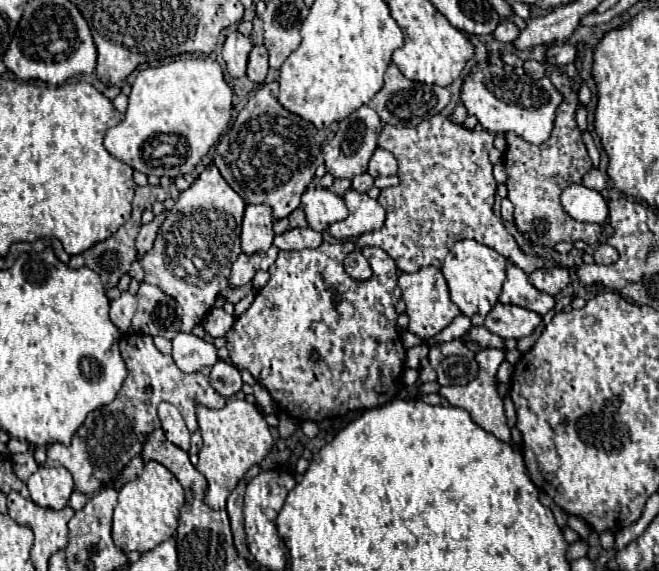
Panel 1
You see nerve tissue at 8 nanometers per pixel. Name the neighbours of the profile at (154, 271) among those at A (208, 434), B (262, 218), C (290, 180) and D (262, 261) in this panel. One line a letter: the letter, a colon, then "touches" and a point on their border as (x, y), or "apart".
A: apart
B: touches (240, 229)
C: touches (228, 183)
D: touches (230, 268)

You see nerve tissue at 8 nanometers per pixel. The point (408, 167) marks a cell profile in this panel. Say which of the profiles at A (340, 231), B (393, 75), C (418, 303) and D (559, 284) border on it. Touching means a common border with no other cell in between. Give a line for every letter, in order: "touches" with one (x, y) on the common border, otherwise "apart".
A: touches (382, 224)
B: touches (406, 126)
C: touches (420, 268)
D: touches (544, 269)

